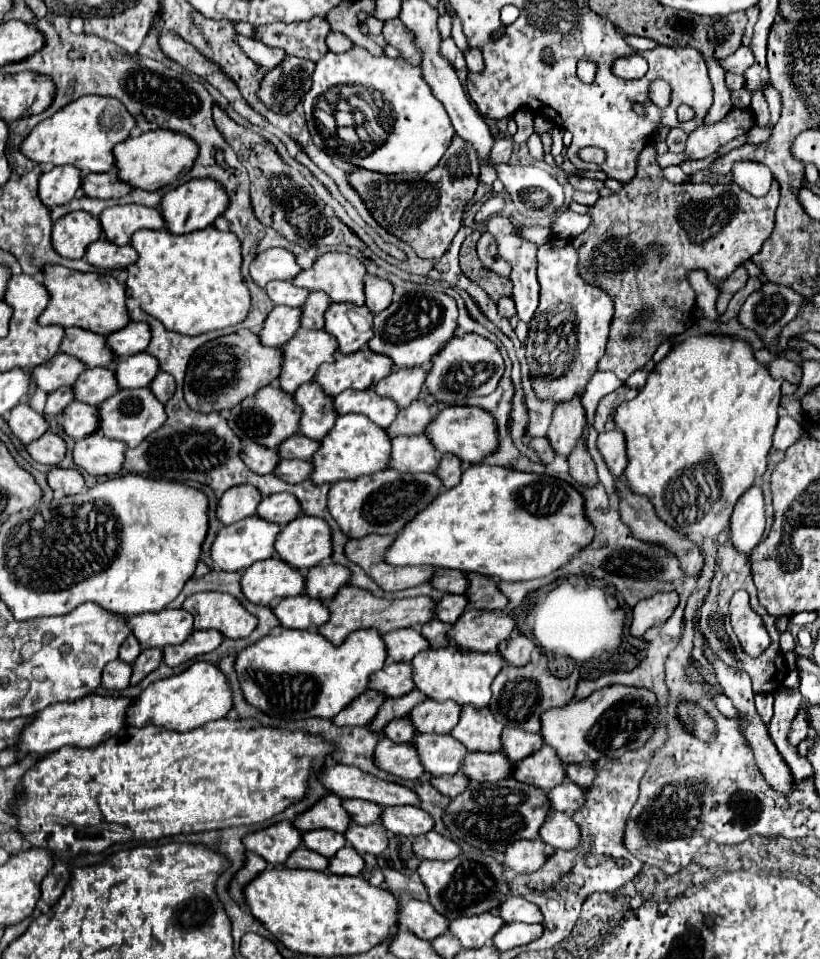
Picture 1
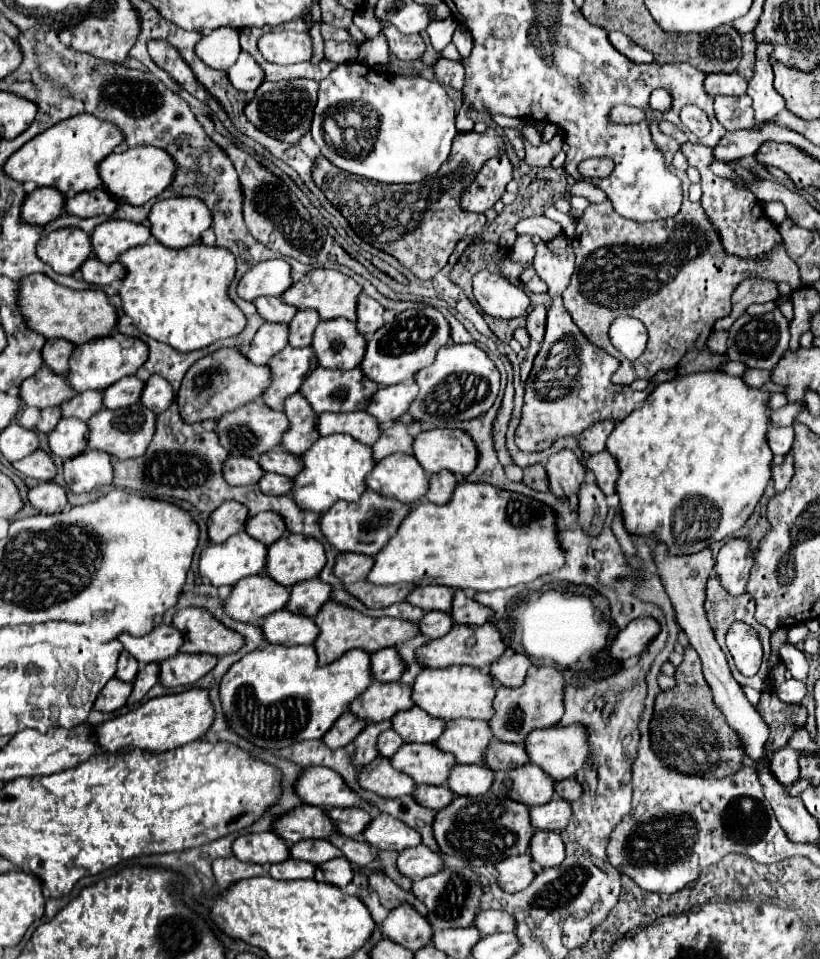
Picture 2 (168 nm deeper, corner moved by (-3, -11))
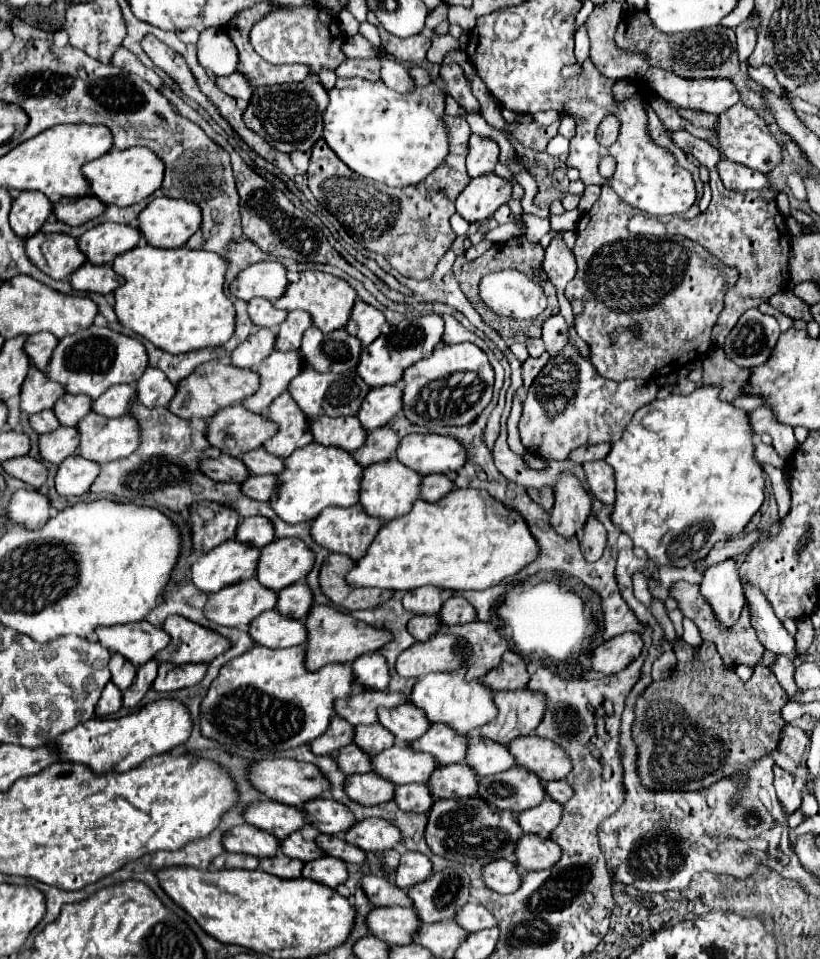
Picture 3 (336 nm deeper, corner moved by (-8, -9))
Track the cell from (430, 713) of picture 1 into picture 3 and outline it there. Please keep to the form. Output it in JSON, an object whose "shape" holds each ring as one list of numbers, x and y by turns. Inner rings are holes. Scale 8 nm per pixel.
{"shape":[[405,701,405,705,397,705,393,709,381,709,377,717,379,723,389,729,397,741,405,743,419,739,429,729,425,713,421,713,421,709,417,709,411,701]]}

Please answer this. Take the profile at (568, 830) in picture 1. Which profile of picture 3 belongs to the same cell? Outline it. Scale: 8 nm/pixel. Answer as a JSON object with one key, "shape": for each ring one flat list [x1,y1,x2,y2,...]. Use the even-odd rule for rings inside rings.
{"shape":[[523,835,517,841,515,849,515,865,521,871,539,871,553,867,561,857,561,849,547,837,537,835]]}

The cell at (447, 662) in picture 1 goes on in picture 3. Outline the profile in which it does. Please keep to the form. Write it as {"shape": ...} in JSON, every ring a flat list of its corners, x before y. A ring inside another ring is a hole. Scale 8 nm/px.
{"shape":[[427,673,421,677,411,695,409,701,423,709,429,723,445,723,449,725,457,735,465,737,473,729,489,723,497,715,497,707,493,705,493,691,485,687,481,681,465,681,465,673]]}

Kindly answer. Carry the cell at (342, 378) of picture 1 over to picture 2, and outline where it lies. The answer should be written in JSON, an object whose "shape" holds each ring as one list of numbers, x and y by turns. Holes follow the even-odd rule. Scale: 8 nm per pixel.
{"shape":[[318,367,314,369,302,383,300,393,308,399,310,407,320,415,324,411,358,411,364,409,368,405,368,399,372,399,372,395,380,389,378,383,372,383,372,379,364,379,360,367,350,369,350,371,330,371,326,367]]}

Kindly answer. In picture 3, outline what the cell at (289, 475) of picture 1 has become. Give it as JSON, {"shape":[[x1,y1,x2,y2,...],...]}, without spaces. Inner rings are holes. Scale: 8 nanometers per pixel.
{"shape":[[251,475,241,483,241,491,255,501,269,501,271,493,277,489,277,477,273,475]]}

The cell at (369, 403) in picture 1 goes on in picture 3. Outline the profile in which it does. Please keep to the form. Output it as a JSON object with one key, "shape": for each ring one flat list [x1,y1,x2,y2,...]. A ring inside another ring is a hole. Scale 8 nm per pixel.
{"shape":[[317,417,309,421,313,439,325,447,355,451,365,443,365,429,357,417]]}

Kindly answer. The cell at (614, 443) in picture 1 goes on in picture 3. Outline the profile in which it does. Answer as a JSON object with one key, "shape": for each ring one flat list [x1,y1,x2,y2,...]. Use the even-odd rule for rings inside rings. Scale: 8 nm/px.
{"shape":[[593,461,585,463,585,477,589,483,591,495,595,495,603,505,615,503,615,481,613,481,613,469,605,461]]}

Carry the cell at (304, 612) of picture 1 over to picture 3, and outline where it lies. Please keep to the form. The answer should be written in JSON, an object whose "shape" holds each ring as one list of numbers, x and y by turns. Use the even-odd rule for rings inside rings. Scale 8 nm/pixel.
{"shape":[[265,611,261,617,255,617,249,625,249,635,257,645,269,649,295,647,307,641,305,625,297,619,283,617,277,611]]}

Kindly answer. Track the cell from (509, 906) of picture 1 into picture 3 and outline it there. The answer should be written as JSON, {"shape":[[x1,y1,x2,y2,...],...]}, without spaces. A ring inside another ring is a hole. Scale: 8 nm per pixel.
{"shape":[[471,903,465,905,465,909,461,909,461,913,457,913,455,923,461,925,465,931,481,931,487,927,497,927,495,917,479,903]]}

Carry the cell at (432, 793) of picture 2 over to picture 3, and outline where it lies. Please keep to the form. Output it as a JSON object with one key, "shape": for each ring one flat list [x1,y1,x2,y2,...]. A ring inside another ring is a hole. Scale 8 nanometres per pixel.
{"shape":[[397,785,393,801,407,813,429,813,435,803,427,785]]}

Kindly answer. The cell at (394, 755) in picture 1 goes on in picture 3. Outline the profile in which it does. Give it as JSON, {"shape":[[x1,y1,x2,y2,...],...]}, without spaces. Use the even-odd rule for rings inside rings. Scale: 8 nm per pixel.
{"shape":[[363,773,363,775,349,775,345,779,345,793,351,801,357,801,359,805,381,805,391,801,393,797,393,783,377,777,375,773]]}

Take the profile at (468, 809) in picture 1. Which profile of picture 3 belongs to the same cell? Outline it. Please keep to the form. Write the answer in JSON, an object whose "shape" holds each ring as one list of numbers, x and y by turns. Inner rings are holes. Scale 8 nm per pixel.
{"shape":[[481,797,435,801,425,827,425,841,429,849,435,855,461,865,487,865,497,859,513,861,513,849,521,835,523,831,515,819,515,813,497,811,489,803,481,801]]}

